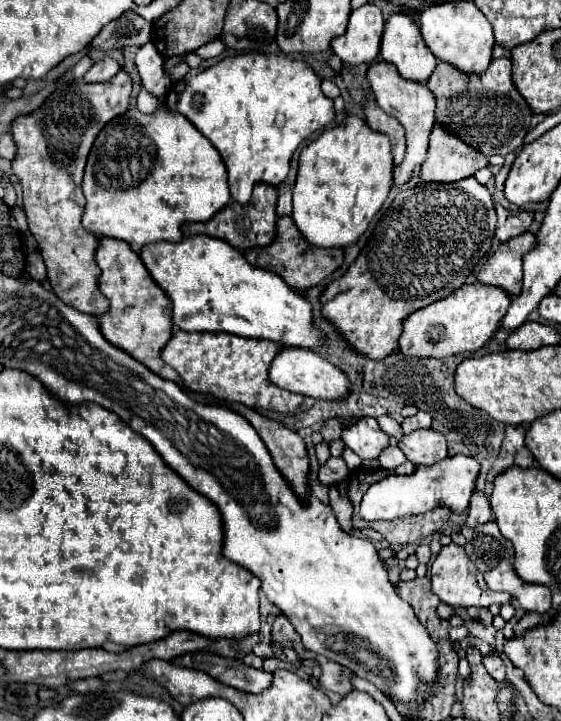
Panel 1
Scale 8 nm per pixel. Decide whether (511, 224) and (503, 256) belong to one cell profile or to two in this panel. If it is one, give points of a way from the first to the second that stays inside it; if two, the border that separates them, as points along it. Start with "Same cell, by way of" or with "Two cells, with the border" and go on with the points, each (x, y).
Two cells, with the border (502, 243), (507, 242), (507, 240), (510, 240), (511, 238), (520, 236), (525, 232), (528, 232)

